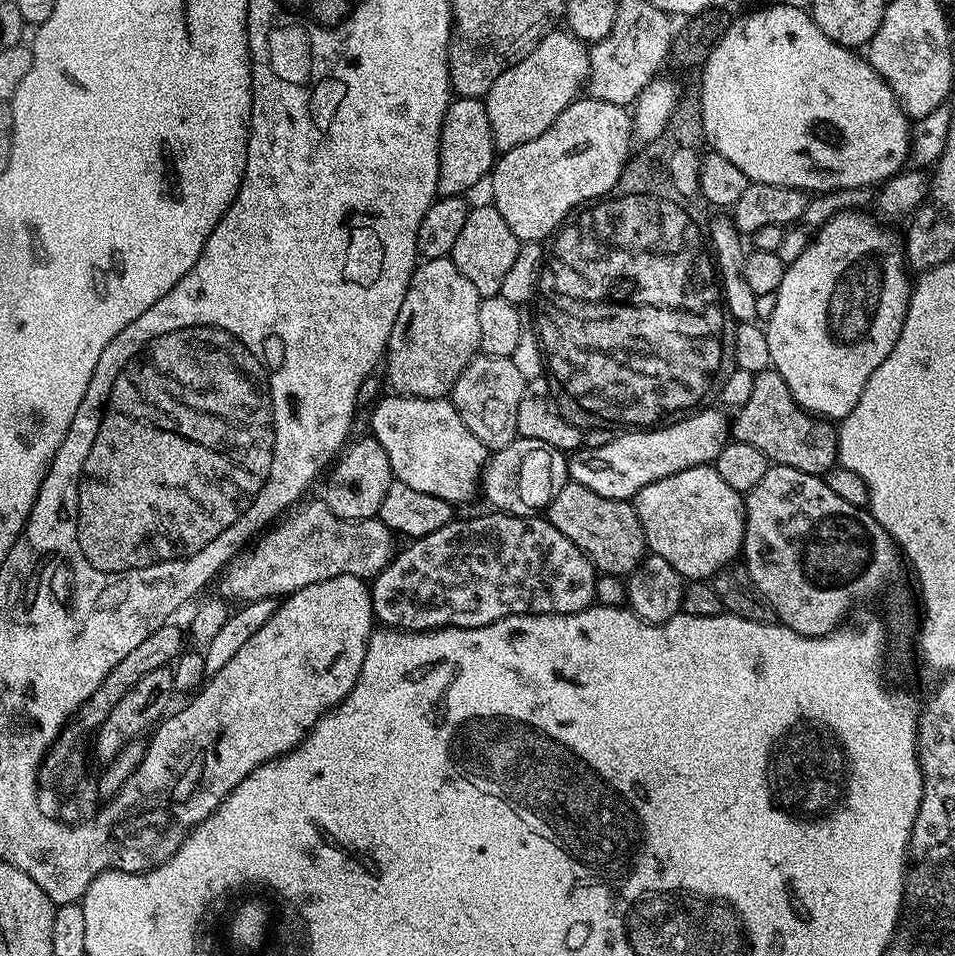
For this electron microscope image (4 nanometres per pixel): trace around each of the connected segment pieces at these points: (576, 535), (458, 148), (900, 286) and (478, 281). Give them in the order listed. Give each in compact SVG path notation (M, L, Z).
M569 482L552 497L546 509L546 519L562 530L562 534L566 534L566 538L570 538L578 550L585 552L601 573L627 577L646 555L644 531L636 509L629 501L602 498L602 494L586 490L586 486Z
M460 96L448 106L440 131L440 169L437 193L440 196L464 196L491 173L498 159L498 149L492 137L492 127L483 99Z
M864 210L839 212L837 216L827 220L821 228L816 229L816 234L808 244L808 248L802 250L802 254L798 254L798 258L794 258L794 262L785 267L782 286L775 292L774 314L770 314L770 318L766 322L772 367L779 372L780 377L786 382L790 394L804 411L811 412L813 417L823 418L829 422L845 420L850 414L850 410L854 410L854 406L858 406L858 398L862 398L862 390L866 390L866 382L870 382L872 370L886 360L886 354L890 354L890 350L894 350L894 342L898 342L899 328L906 318L906 310L908 309L910 295L908 276L910 277L910 272L906 267L901 237L895 236L892 232L887 232L883 228L885 225L879 219L876 219L877 221L868 220L866 213L867 211Z
M485 202L481 208L473 207L466 218L466 226L462 226L462 234L458 234L458 242L454 242L454 250L450 259L478 290L481 298L500 295L502 278L510 271L514 258L518 258L521 241L506 226L506 218L498 214L498 210L491 203Z

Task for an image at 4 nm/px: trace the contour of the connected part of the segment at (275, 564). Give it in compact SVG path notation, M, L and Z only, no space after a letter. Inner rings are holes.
M316 498L313 504L308 504L305 508L299 508L284 518L289 520L281 519L271 531L261 535L239 559L229 563L221 571L218 585L220 584L219 595L223 599L229 602L247 602L271 596L283 598L306 586L314 586L314 582L326 582L326 578L338 578L342 574L361 578L377 576L392 561L394 534L378 518L343 520L334 515L330 506L320 498Z

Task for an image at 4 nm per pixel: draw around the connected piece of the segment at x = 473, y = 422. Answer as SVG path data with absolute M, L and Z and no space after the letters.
M477 354L465 366L462 374L452 387L450 399L456 405L462 422L481 442L495 450L504 448L511 440L517 439L518 402L526 381L518 372L511 358L506 356L486 356Z

